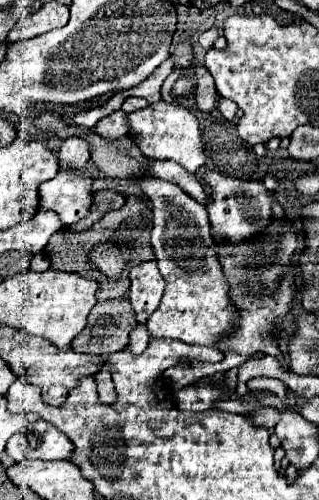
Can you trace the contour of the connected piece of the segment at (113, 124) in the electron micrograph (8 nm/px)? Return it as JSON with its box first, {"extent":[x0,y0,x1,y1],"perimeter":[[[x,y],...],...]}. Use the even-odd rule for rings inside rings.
{"extent":[95,110,129,140],"perimeter":[[[115,110],[115,112],[111,112],[109,116],[101,118],[101,120],[97,122],[95,130],[97,130],[99,136],[111,138],[111,140],[113,140],[115,136],[123,136],[123,134],[129,132],[129,128],[127,128],[127,114],[125,114],[123,110]]]}

